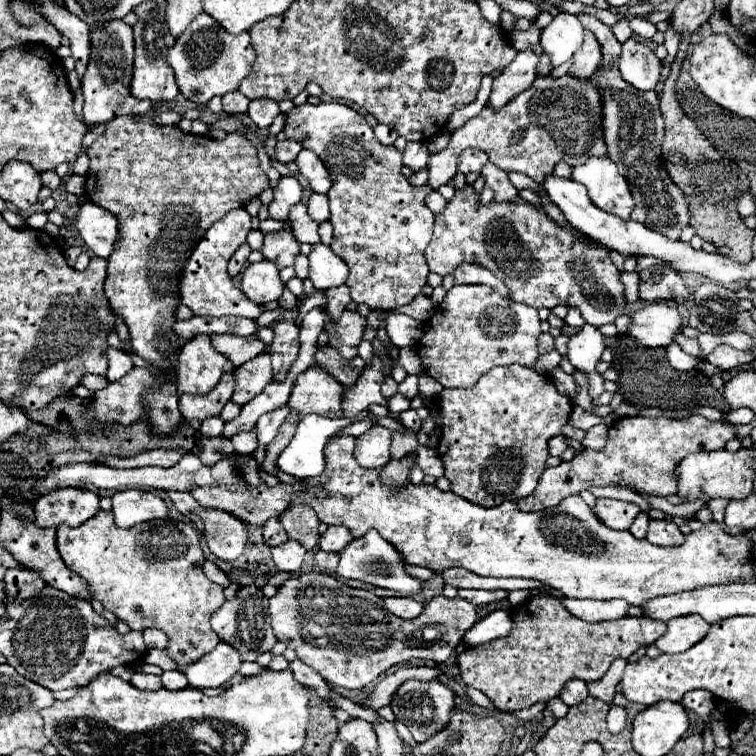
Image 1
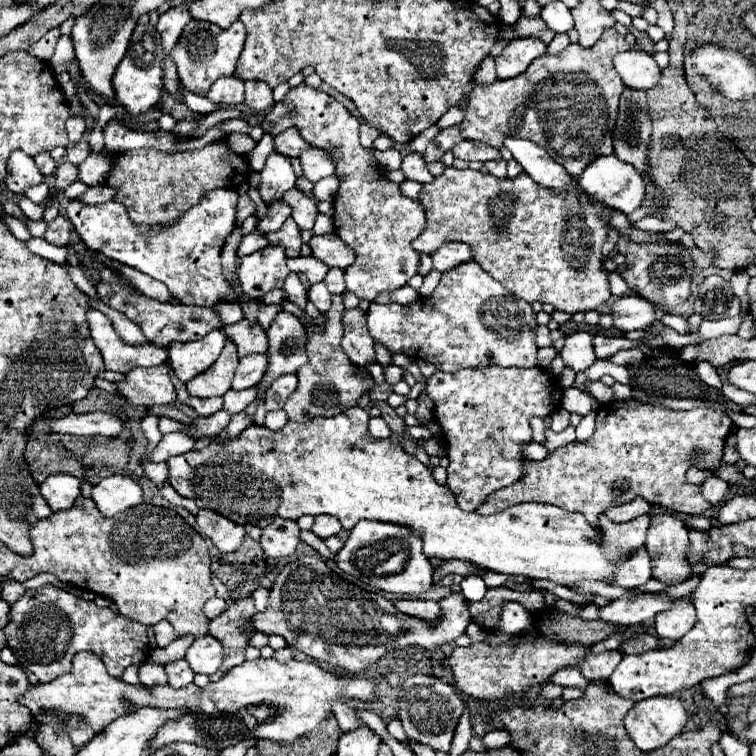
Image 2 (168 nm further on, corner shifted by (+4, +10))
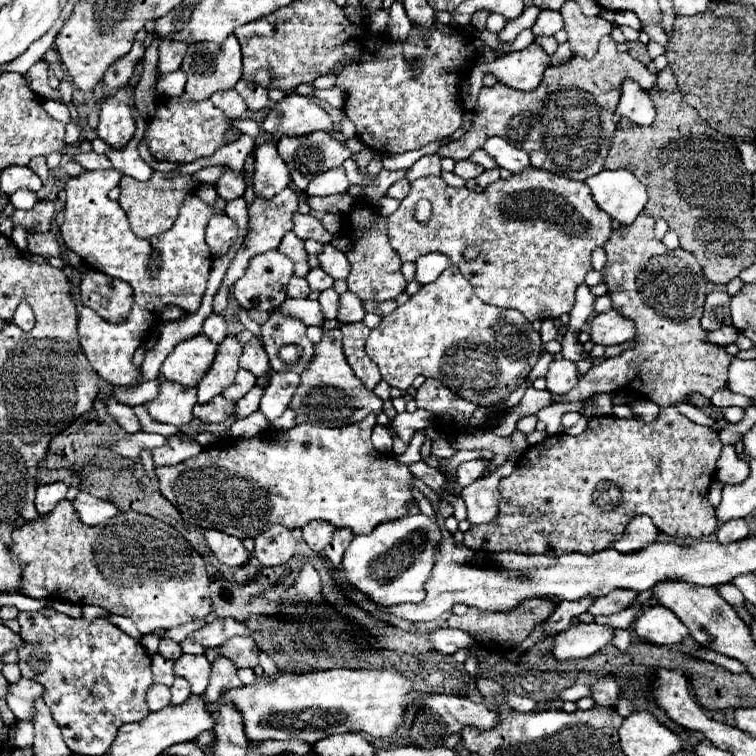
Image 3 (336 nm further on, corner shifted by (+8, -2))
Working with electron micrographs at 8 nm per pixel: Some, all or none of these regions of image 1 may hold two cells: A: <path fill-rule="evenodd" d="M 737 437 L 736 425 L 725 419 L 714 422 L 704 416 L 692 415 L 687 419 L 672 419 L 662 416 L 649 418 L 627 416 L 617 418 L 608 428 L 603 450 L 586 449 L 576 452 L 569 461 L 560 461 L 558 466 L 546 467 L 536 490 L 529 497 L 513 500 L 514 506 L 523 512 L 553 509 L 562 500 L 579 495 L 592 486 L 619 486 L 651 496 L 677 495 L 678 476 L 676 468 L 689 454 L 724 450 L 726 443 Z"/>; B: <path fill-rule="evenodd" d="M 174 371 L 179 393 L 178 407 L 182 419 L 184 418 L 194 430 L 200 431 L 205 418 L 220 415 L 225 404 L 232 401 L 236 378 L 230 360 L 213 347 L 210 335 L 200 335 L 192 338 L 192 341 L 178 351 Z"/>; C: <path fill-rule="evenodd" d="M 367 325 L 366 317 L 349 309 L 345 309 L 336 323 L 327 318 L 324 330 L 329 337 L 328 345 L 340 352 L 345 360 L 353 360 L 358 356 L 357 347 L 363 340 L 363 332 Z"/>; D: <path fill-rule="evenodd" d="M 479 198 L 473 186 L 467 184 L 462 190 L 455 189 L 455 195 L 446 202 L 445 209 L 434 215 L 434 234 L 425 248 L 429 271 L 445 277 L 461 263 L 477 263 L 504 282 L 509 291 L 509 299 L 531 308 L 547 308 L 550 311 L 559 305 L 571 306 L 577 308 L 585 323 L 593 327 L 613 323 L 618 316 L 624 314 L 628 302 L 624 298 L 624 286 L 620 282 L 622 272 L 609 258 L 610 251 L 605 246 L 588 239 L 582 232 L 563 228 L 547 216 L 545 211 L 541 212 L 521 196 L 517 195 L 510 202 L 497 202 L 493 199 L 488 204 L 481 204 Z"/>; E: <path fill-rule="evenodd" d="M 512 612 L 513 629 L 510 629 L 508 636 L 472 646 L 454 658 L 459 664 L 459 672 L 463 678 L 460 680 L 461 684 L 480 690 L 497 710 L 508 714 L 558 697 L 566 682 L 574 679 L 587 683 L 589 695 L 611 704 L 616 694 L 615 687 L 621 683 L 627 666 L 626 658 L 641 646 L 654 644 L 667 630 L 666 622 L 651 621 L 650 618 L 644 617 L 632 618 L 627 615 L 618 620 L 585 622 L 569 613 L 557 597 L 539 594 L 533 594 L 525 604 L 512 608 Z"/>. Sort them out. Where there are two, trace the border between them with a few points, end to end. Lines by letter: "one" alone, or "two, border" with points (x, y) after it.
A: one
B: two, border (230, 368), (222, 374), (220, 379), (207, 393), (181, 392), (179, 394)
C: one
D: one
E: two, border (625, 659), (615, 659), (602, 676), (587, 683)

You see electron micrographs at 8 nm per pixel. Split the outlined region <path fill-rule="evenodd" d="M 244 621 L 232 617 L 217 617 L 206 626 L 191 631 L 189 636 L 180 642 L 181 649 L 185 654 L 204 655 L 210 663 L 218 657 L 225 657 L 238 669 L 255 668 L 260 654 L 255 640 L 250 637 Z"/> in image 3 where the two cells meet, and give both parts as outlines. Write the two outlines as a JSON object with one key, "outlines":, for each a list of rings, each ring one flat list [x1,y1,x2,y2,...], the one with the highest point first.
{"outlines":[[[217,617,206,626,191,631,180,642,185,654,205,655,208,648,218,648,233,636,250,636,244,621,232,617]],[[233,636,218,648,208,648,205,651,207,660,214,663,218,657,225,657,238,669,255,668,258,664,259,647,250,636]]]}

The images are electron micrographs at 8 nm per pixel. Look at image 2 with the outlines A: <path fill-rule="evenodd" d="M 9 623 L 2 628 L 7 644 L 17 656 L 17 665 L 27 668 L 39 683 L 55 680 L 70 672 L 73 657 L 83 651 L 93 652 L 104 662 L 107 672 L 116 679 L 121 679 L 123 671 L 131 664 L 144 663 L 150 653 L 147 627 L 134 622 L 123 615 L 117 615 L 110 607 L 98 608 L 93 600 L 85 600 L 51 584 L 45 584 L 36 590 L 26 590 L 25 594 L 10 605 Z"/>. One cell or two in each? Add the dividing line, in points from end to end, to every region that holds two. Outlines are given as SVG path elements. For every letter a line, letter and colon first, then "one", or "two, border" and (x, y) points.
A: one

